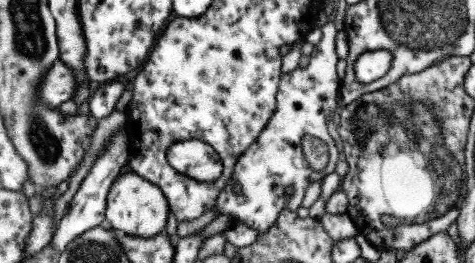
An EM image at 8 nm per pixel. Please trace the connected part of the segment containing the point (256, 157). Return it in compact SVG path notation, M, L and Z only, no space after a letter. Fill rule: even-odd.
M331 16L327 23L321 26L322 38L314 45L307 66L297 67L280 77L276 111L258 138L235 162L233 175L221 190L213 207L218 211L218 216L233 215L233 220L246 223L259 234L265 233L278 221L283 210L297 211L301 208L301 200L310 183L319 181L335 171L339 152L335 147L335 141L327 132L326 121L337 109L338 91L342 84L336 72L340 59L335 53L335 35L340 27L339 19ZM307 134L325 141L330 150L328 164L321 171L311 169L300 146L302 137ZM286 187L293 189L289 198L285 197Z

